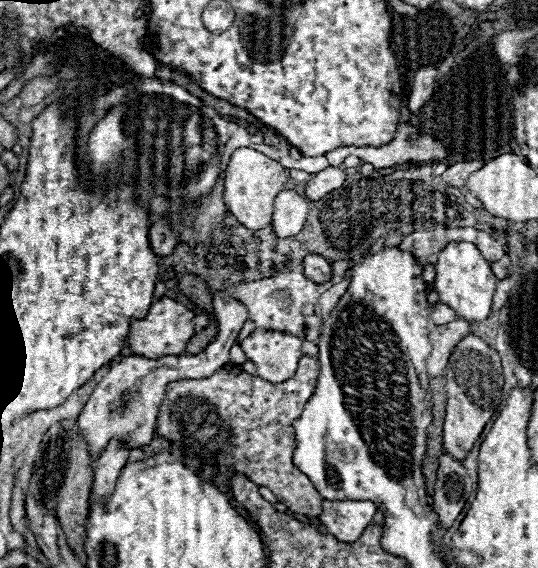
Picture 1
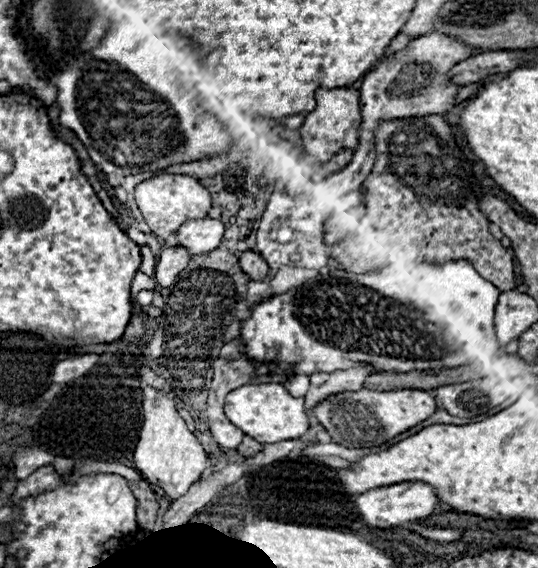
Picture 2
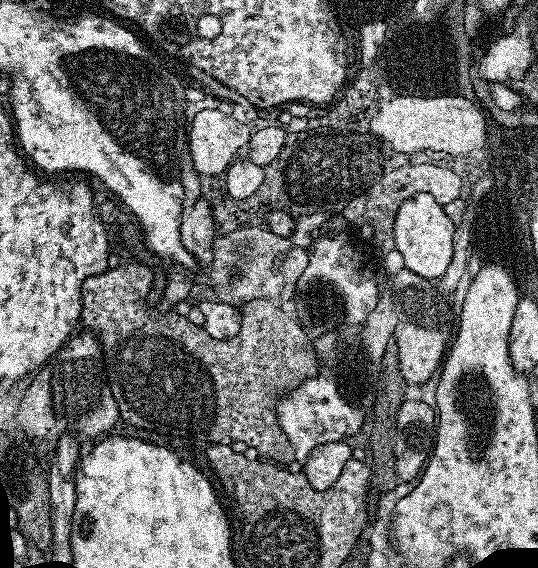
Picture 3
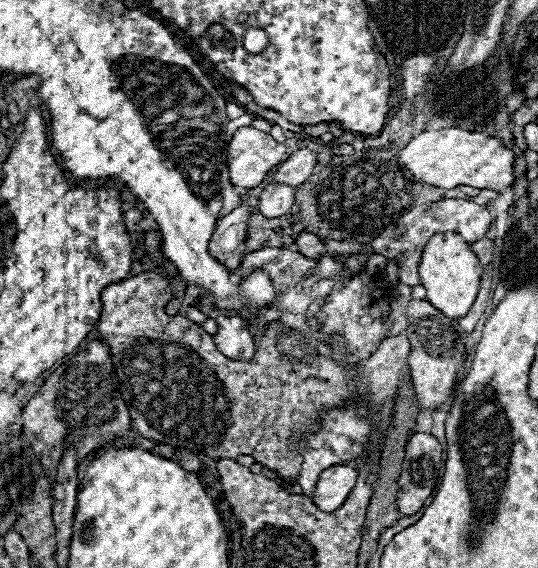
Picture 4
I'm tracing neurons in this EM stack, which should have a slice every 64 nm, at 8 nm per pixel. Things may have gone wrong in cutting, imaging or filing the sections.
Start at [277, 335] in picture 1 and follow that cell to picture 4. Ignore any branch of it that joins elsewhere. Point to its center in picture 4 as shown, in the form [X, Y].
[235, 340]

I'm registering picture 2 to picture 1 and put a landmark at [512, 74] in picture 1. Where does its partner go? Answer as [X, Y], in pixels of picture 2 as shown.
[57, 458]

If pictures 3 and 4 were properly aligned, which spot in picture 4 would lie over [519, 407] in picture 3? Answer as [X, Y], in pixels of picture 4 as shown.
[528, 450]

